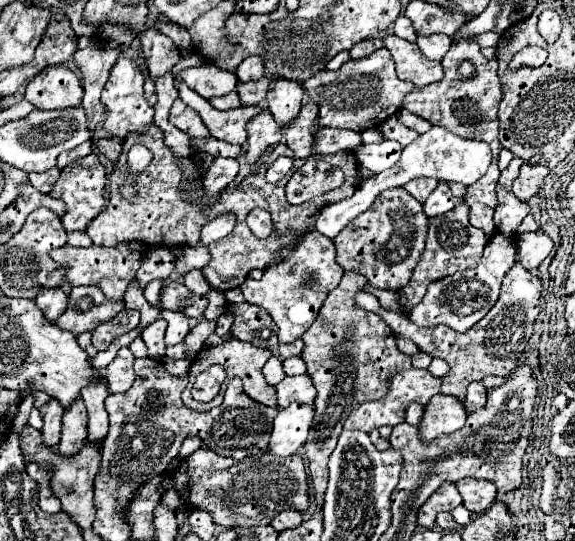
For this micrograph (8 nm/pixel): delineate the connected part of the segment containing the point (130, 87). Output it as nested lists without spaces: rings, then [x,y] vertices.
[[[135,40],[131,44],[131,50],[119,56],[119,60],[115,62],[115,66],[111,68],[109,80],[105,84],[105,90],[101,94],[101,102],[105,106],[106,119],[103,122],[105,129],[112,134],[112,136],[124,139],[131,132],[145,133],[149,127],[154,123],[154,109],[147,104],[147,98],[143,96],[143,74],[139,70],[137,64],[137,54],[141,52],[141,44],[139,40]]]

